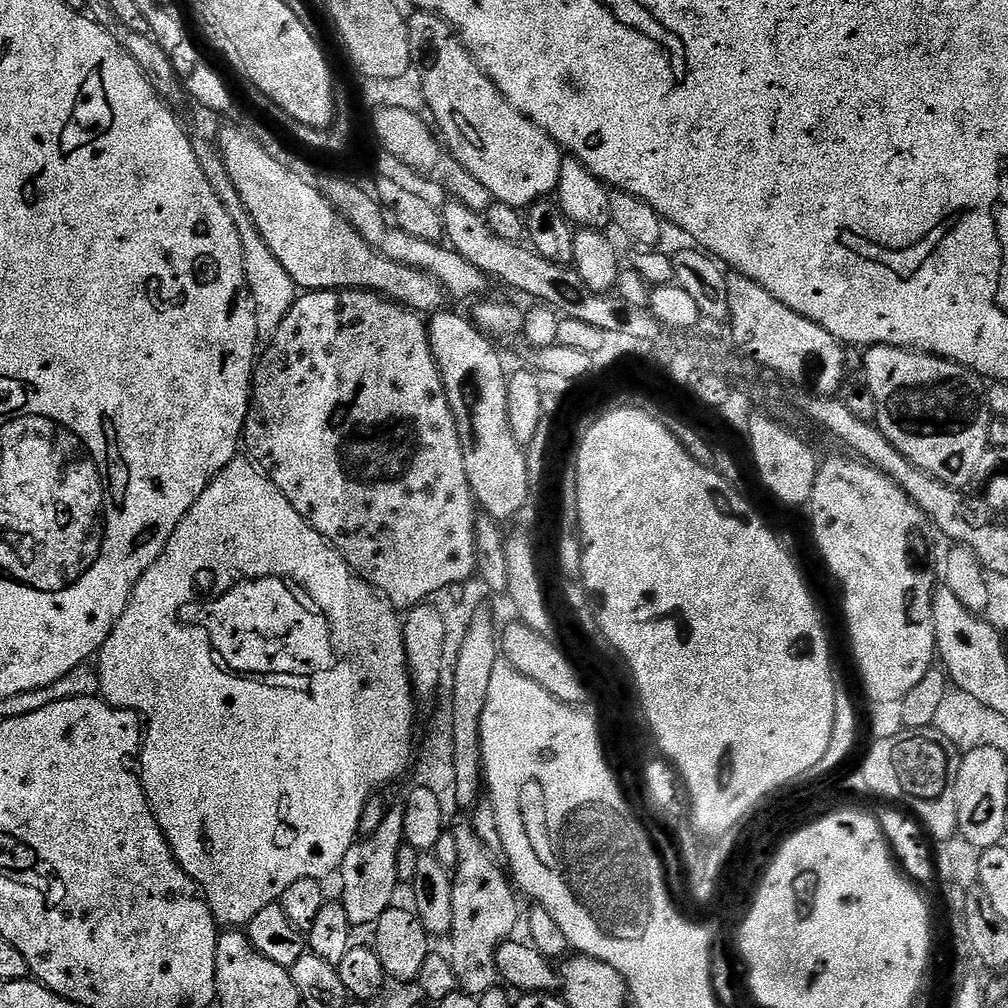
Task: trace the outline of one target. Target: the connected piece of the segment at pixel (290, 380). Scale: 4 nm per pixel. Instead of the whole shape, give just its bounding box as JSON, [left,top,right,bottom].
[242,290,478,610]

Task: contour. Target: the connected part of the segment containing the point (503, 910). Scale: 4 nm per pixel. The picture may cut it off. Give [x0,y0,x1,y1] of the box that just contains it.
[450,823,522,998]

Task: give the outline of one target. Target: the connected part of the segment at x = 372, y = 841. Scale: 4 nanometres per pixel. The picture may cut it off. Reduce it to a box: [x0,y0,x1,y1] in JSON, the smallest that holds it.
[339,807,404,926]

